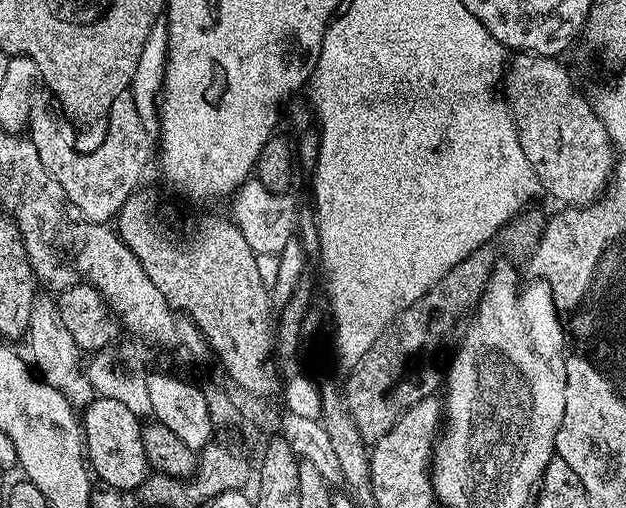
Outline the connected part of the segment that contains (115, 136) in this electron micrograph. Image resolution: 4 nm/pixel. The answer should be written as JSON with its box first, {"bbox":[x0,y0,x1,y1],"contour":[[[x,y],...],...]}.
{"bbox":[27,90,154,224],"contour":[[[131,90],[123,91],[110,109],[108,136],[94,153],[81,155],[74,146],[74,128],[63,114],[48,108],[43,97],[33,99],[30,105],[30,117],[27,130],[34,149],[42,157],[42,165],[58,181],[60,188],[72,204],[90,221],[111,224],[119,215],[122,205],[141,186],[140,178],[148,167],[148,158],[154,155],[154,139],[144,128],[142,117],[138,117],[138,108],[134,105]]]}

